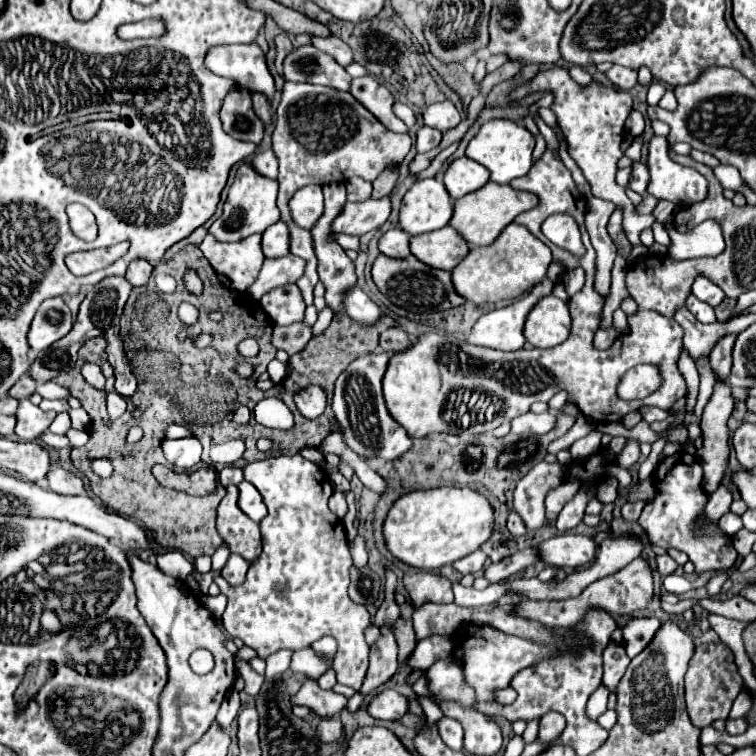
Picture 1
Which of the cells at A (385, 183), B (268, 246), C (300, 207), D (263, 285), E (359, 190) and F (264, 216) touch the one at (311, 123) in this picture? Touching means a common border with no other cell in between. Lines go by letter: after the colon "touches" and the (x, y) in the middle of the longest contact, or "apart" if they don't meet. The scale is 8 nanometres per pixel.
A: touches (382, 173)
B: touches (288, 232)
C: touches (289, 208)
D: touches (303, 261)
E: touches (360, 178)
F: touches (276, 199)

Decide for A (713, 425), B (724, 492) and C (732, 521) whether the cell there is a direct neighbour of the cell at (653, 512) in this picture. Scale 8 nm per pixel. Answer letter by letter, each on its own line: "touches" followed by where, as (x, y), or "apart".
A: touches (702, 475)
B: touches (705, 505)
C: touches (723, 531)

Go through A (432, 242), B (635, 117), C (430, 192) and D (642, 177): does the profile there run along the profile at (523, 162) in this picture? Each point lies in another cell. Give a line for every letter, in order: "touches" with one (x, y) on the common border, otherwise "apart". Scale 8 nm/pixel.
A: apart
B: apart
C: apart
D: apart

